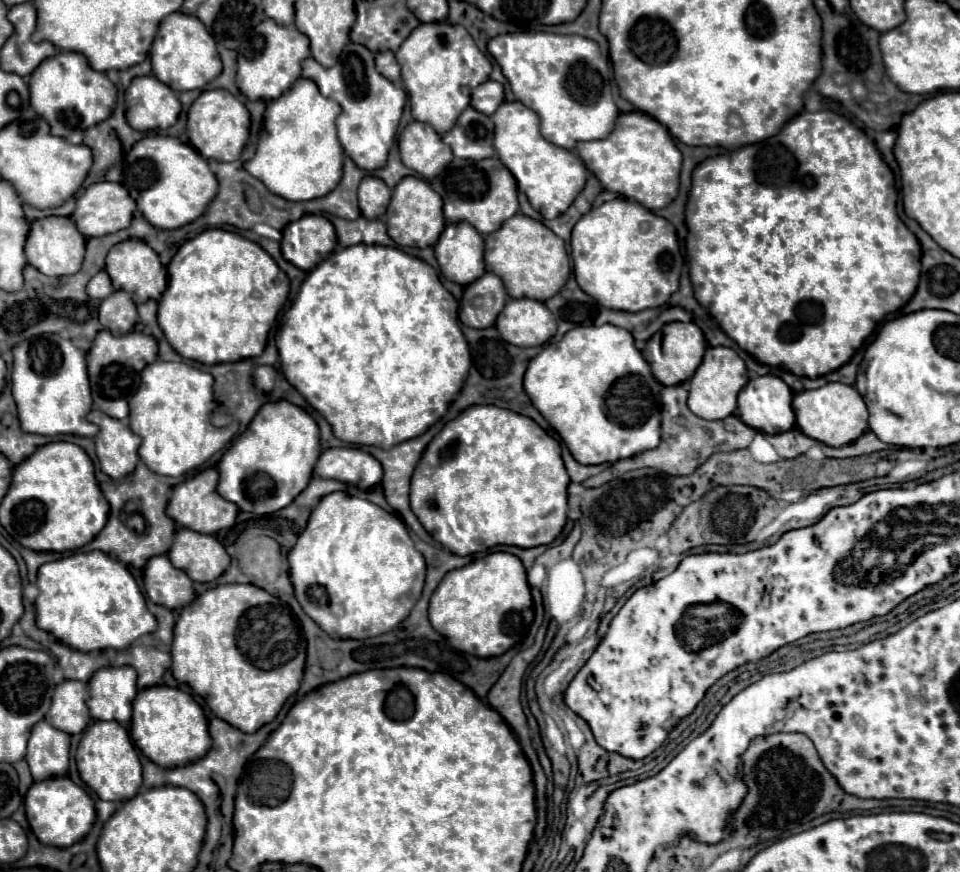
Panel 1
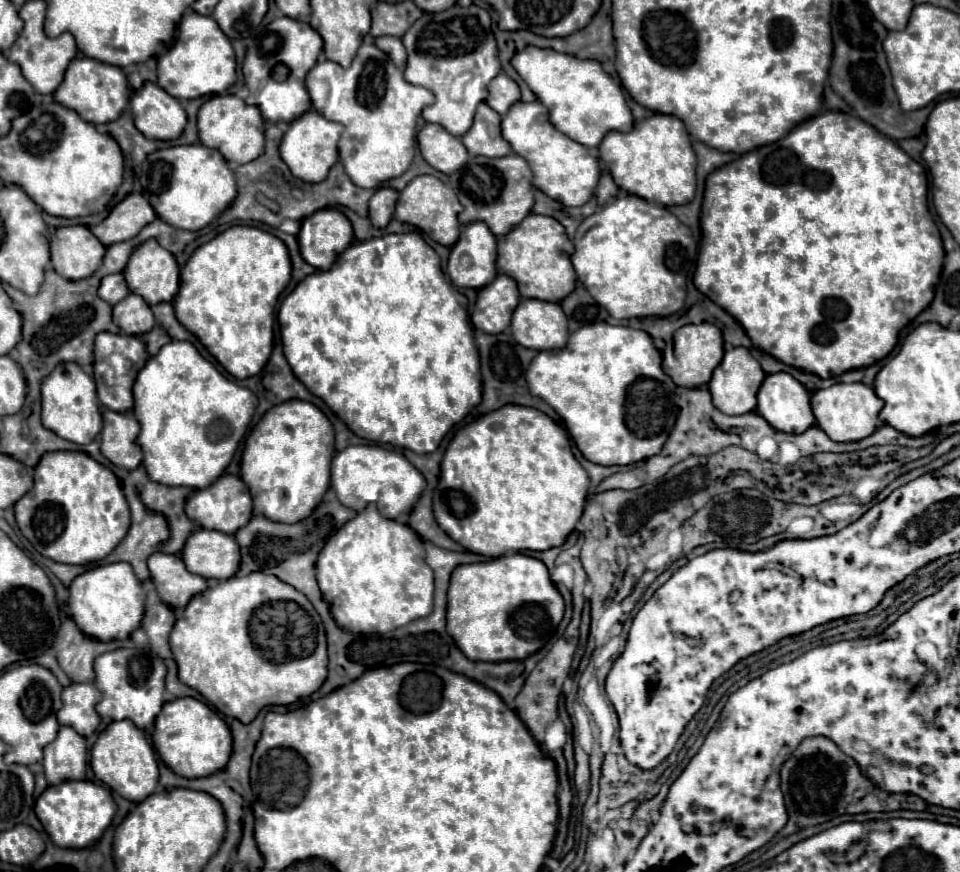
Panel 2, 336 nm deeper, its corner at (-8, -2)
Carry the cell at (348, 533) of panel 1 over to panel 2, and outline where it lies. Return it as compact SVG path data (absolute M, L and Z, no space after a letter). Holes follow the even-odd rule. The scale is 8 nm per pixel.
M367 506L351 522L339 528L323 546L315 566L321 594L343 630L355 634L385 634L433 610L433 570L425 562L423 540L407 524L383 518L375 506Z

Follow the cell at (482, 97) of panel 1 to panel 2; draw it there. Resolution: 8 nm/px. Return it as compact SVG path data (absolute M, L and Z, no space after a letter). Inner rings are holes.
M499 72L491 82L489 82L489 96L487 96L487 104L499 112L505 114L517 100L521 100L519 94L519 86L503 72Z

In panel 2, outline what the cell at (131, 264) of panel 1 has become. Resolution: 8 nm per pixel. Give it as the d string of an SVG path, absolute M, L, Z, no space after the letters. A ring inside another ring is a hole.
M147 240L135 248L123 274L129 290L143 296L147 304L171 302L179 290L179 266L157 240Z

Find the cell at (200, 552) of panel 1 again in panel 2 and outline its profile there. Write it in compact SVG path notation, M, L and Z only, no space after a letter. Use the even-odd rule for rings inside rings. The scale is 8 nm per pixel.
M195 530L183 552L183 562L187 570L203 578L225 580L231 578L239 568L239 546L233 536L217 530Z

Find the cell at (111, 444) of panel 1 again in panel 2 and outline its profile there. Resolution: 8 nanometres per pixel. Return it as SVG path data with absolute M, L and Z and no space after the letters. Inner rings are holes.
M103 410L101 452L115 466L135 470L141 464L143 452L135 442L137 436L139 436L139 422L131 414Z

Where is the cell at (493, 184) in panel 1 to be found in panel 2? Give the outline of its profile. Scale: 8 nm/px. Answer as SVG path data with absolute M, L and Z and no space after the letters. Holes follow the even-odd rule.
M509 154L503 158L487 158L487 156L469 158L463 168L459 168L455 174L449 176L449 186L455 190L459 202L463 204L459 222L461 224L477 220L485 222L495 236L511 232L533 208L532 176L527 160L519 158L517 154Z

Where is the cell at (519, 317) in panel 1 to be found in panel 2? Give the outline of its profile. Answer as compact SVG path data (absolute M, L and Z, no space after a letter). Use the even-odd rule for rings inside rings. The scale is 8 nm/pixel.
M521 300L515 308L511 332L515 342L533 350L557 350L567 346L567 316L559 304Z

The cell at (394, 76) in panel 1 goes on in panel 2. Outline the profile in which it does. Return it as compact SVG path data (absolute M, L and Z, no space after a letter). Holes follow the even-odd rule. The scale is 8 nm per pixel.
M391 36L375 38L375 46L379 46L379 50L383 50L395 62L395 66L405 70L407 52L405 52L405 46L403 46L403 42L399 38L391 38Z

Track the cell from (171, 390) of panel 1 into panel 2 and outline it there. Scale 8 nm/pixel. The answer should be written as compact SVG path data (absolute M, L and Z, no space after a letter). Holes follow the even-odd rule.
M171 340L153 358L147 360L143 370L135 378L133 400L135 400L133 414L141 424L139 444L143 448L143 466L149 480L165 486L189 486L189 488L209 486L211 482L215 482L215 478L219 478L225 472L235 450L245 438L257 408L257 396L249 388L241 388L235 382L227 380L209 360L201 356L201 352L191 342L181 340ZM215 420L227 420L231 424L229 438L221 442L211 442L207 438L207 426Z

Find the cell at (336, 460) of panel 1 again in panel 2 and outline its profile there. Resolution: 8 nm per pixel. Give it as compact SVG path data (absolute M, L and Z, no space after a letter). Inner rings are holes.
M347 446L335 454L331 464L331 488L339 502L355 512L365 510L367 504L375 504L385 518L399 518L401 514L409 514L411 506L419 502L423 486L427 486L423 474L419 474L403 454L381 446Z

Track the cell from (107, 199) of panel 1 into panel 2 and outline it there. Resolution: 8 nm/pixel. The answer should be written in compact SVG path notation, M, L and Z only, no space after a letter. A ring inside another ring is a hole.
M129 194L123 202L119 202L111 214L91 228L91 232L105 244L111 246L115 242L131 240L135 234L141 232L143 226L151 224L157 218L153 206L147 202L143 194Z

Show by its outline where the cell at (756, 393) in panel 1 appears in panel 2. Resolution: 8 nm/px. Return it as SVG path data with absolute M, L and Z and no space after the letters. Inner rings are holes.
M777 372L769 374L757 394L757 412L775 428L781 432L791 432L791 434L801 434L807 428L815 424L815 416L811 412L809 404L809 392L803 388L801 382L797 382L791 374L787 372Z

